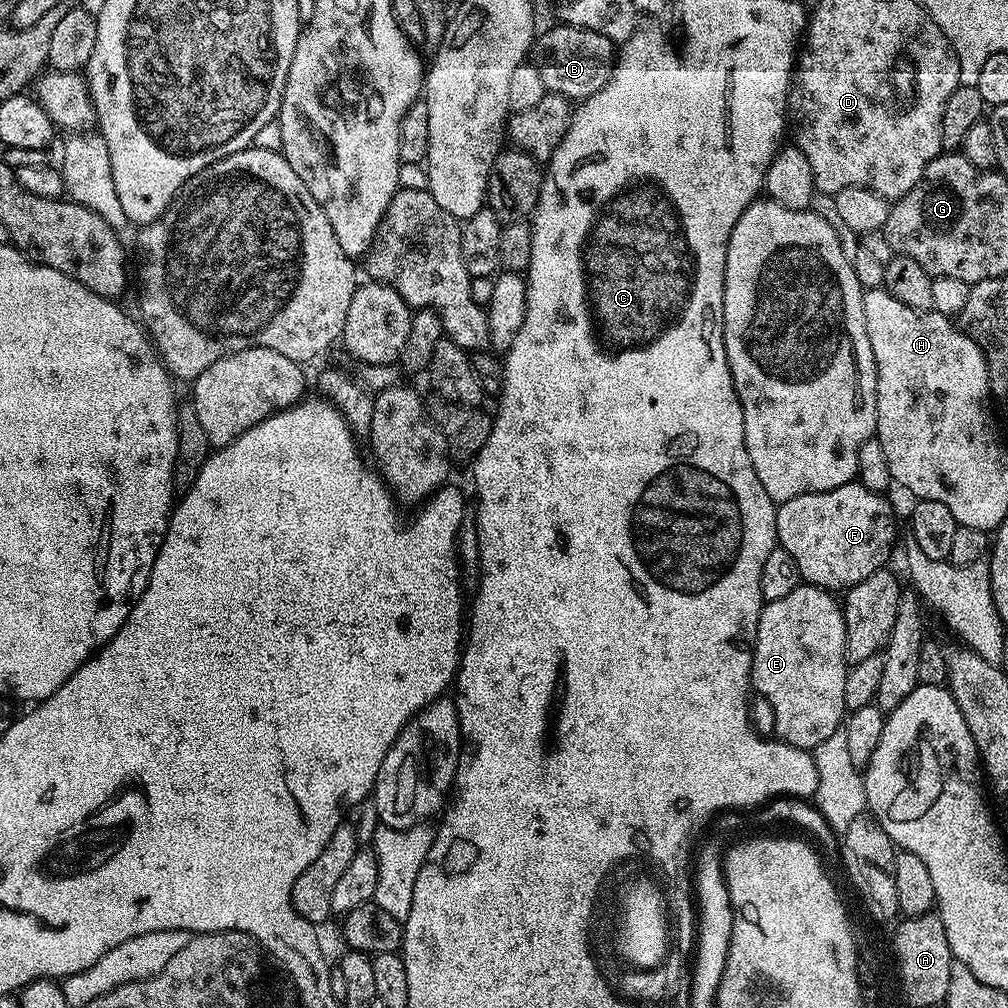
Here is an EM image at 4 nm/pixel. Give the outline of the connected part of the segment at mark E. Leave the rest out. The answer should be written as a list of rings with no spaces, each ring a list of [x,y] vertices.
[[[804,582],[786,598],[767,601],[760,610],[750,684],[764,695],[772,711],[775,735],[795,748],[815,750],[842,727],[846,716],[844,695],[850,665],[844,657],[844,609],[832,596],[831,591]]]

